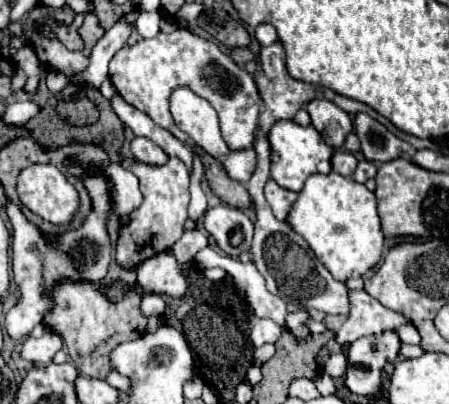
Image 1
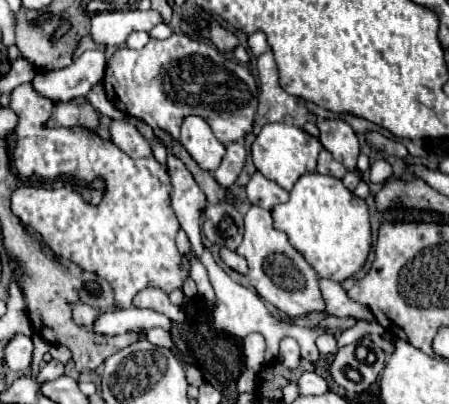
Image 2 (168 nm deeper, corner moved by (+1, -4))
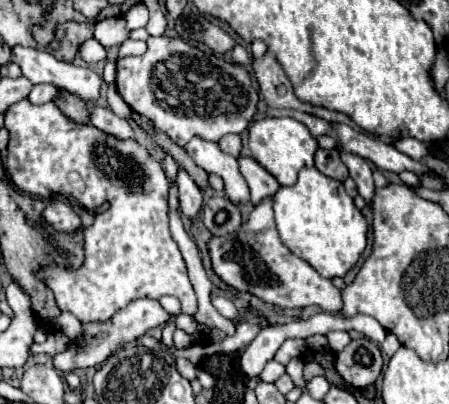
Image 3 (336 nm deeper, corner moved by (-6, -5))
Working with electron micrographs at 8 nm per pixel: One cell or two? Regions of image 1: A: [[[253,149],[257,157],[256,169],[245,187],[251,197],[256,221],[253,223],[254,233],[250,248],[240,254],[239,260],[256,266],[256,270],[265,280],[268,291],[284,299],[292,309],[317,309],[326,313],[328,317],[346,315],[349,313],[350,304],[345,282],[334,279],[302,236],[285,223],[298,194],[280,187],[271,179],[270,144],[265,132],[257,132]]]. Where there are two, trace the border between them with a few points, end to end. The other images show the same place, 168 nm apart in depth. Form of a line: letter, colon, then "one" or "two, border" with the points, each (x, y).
A: two, border (270, 178), (264, 184), (263, 195), (271, 212), (284, 222)

